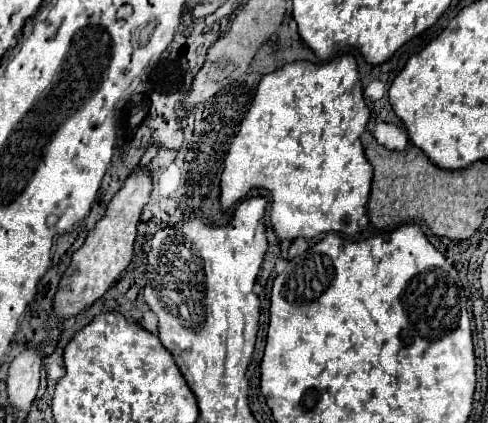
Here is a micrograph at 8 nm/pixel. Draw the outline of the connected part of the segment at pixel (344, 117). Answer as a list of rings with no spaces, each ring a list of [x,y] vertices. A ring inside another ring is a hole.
[[[341,54],[321,64],[295,60],[263,76],[241,130],[225,158],[221,206],[231,208],[257,186],[269,190],[269,198],[273,200],[269,206],[269,220],[279,240],[293,240],[297,236],[315,238],[325,232],[341,232],[346,238],[353,238],[359,230],[359,218],[365,214],[373,176],[373,168],[365,160],[361,146],[361,134],[367,128],[369,116],[371,110],[363,96],[353,54]]]

